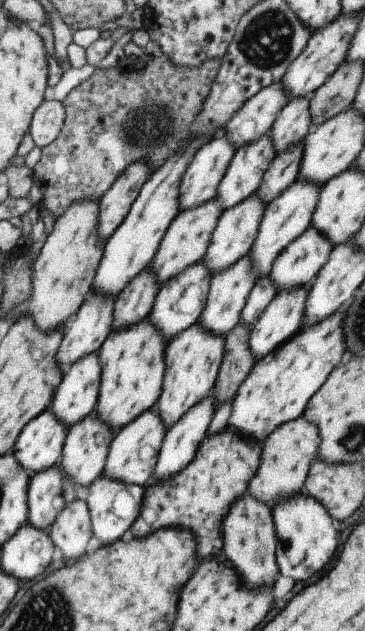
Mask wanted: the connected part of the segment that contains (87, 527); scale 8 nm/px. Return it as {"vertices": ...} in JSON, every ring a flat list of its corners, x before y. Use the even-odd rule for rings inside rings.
{"vertices":[[78,498,67,505,55,516,47,529,52,544,59,547,61,555,67,559,65,564,72,564,85,555,85,547,92,535,90,515,83,498]]}

